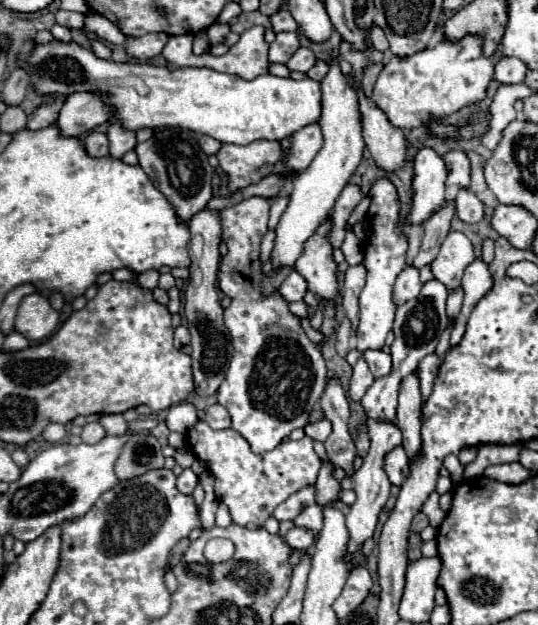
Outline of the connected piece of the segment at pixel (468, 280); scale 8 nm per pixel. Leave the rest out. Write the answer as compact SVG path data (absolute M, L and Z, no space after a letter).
M474 259L474 263L470 263L470 267L466 267L464 277L462 277L462 287L464 287L464 305L462 311L456 319L456 327L452 329L450 335L450 345L456 345L462 335L464 335L464 327L466 321L470 317L472 307L478 303L480 297L484 297L490 289L492 289L492 275L488 271L488 265L482 259Z

